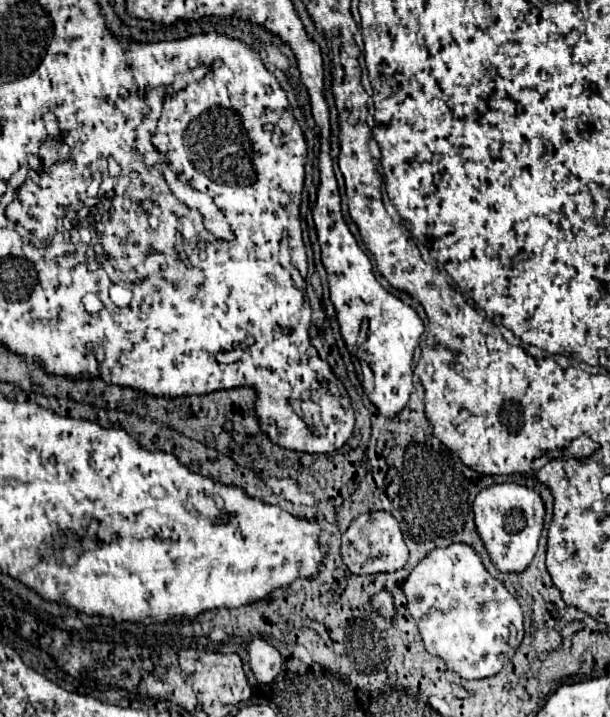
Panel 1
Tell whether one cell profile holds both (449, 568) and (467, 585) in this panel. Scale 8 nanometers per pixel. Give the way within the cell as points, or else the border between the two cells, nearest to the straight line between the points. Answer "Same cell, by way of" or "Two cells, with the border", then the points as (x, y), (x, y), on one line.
Same cell, by way of (449, 584), (467, 596), (469, 587)

